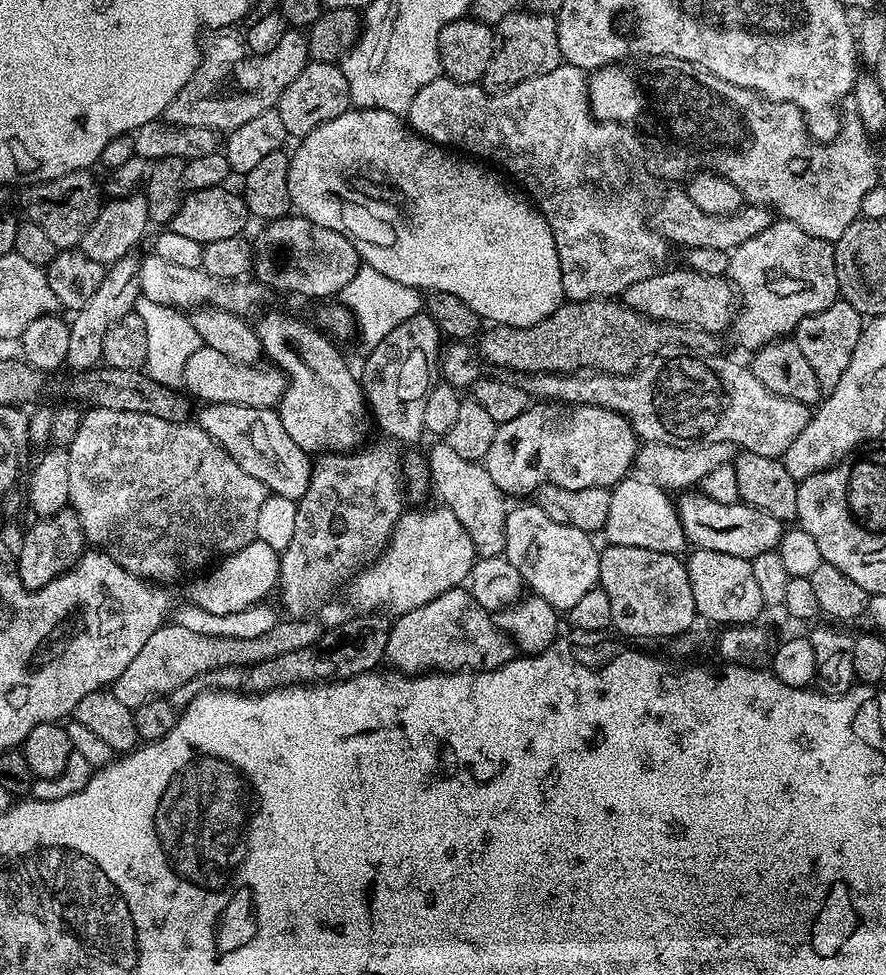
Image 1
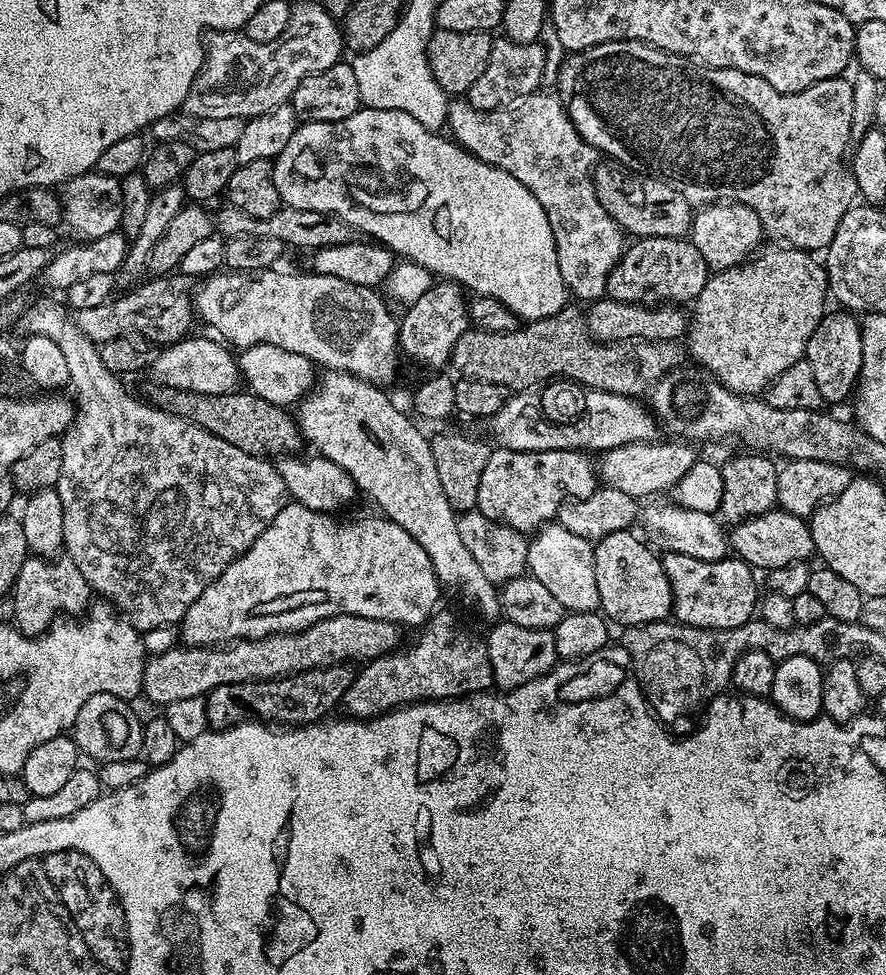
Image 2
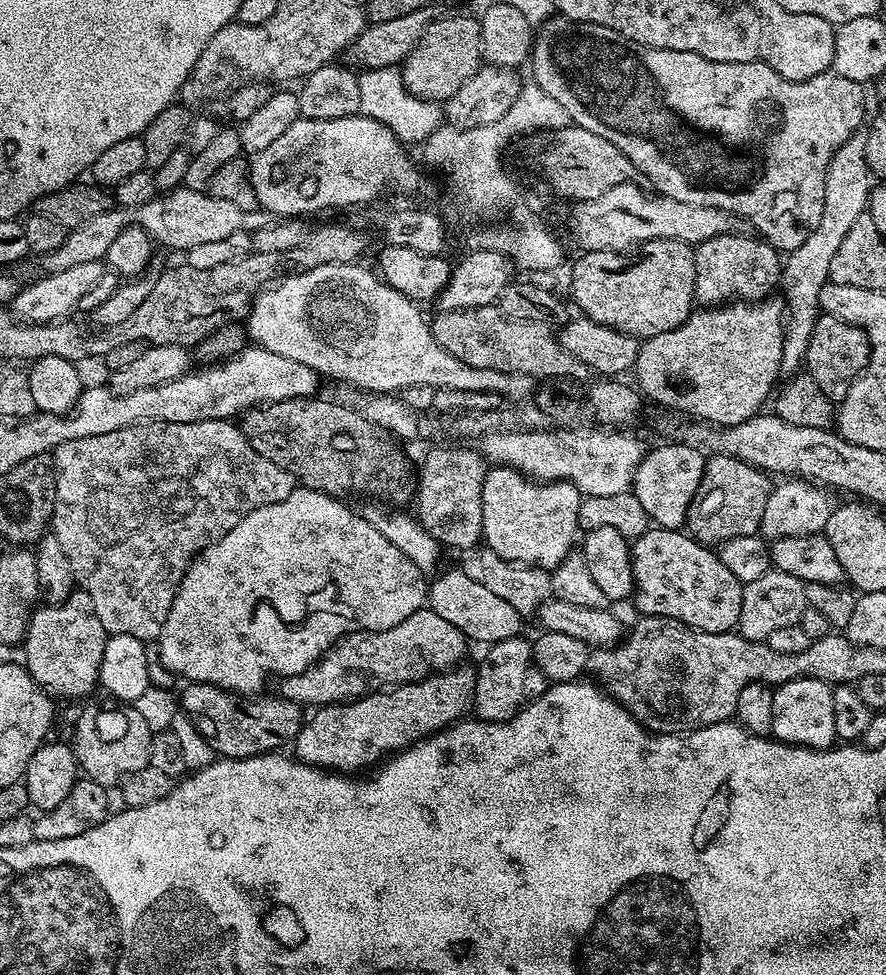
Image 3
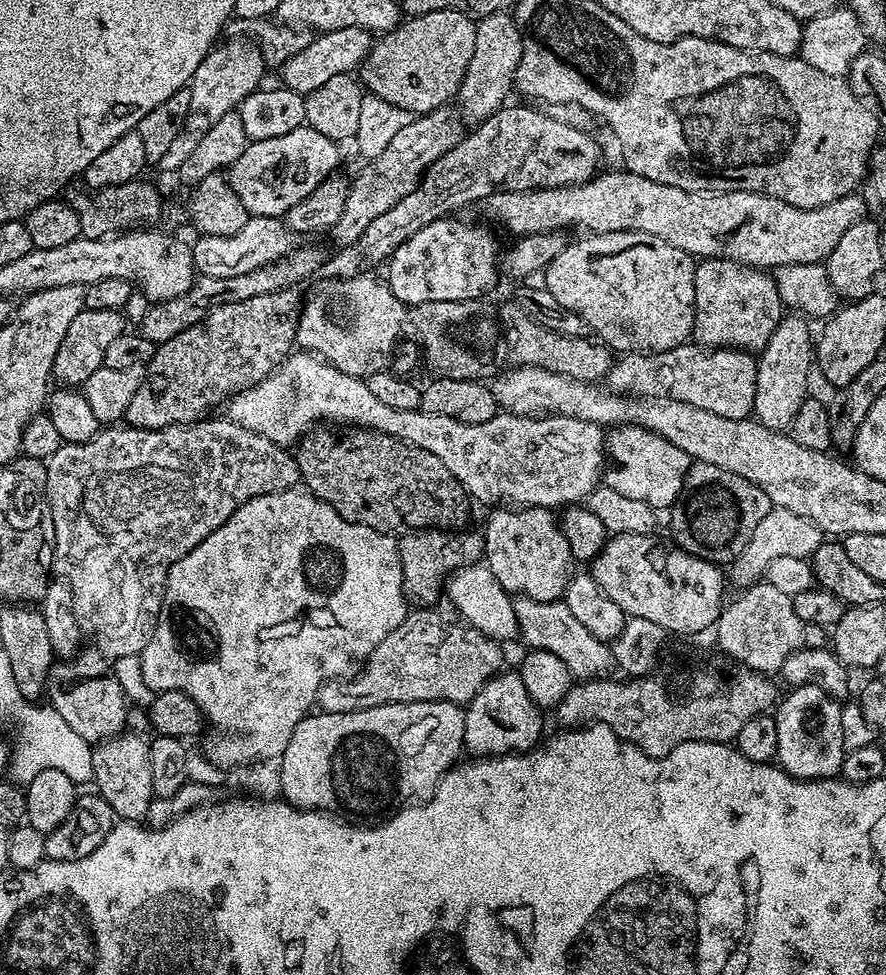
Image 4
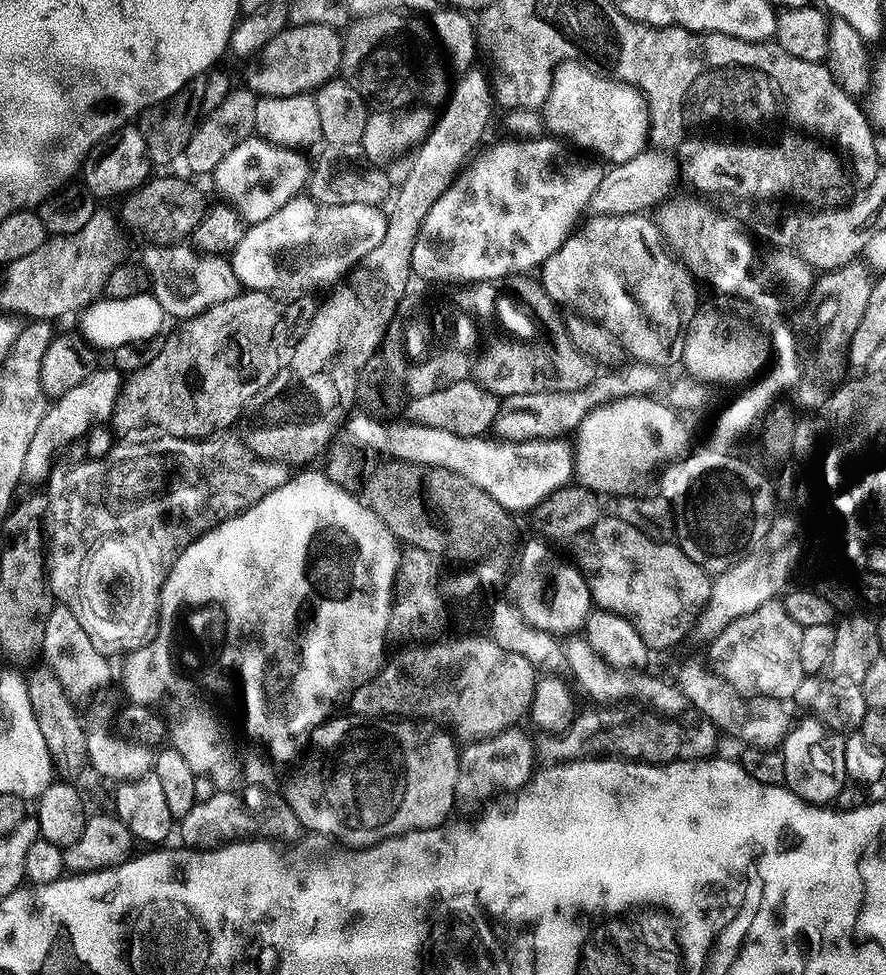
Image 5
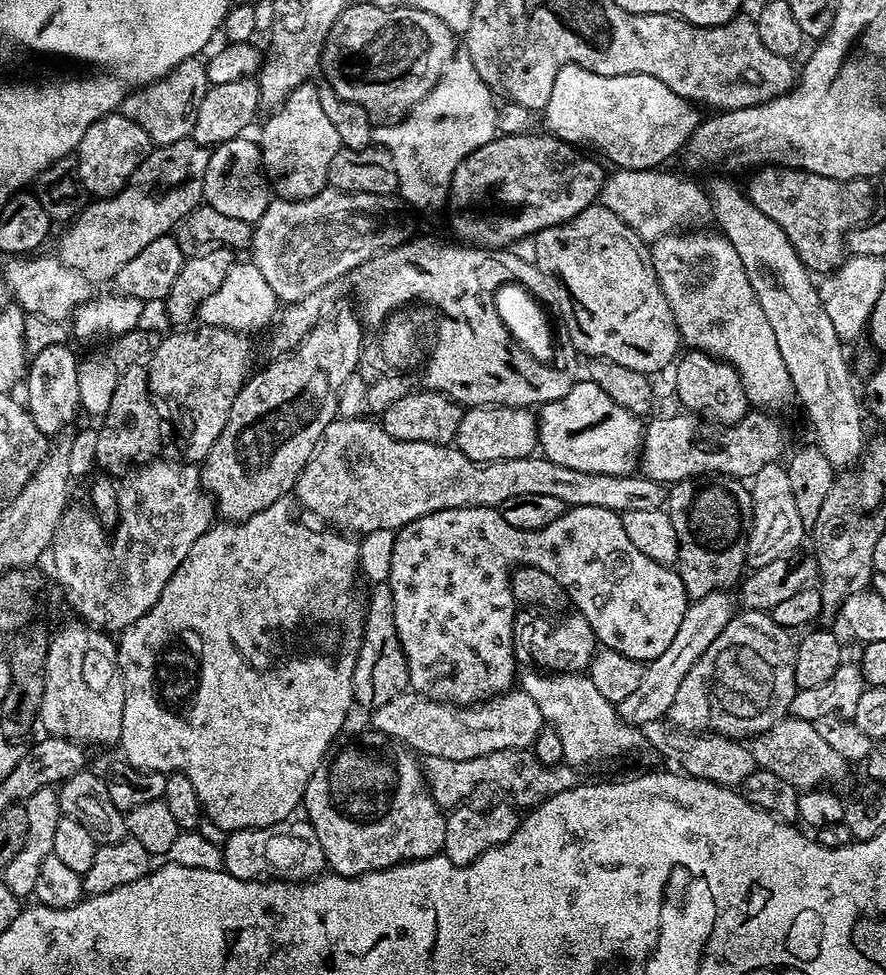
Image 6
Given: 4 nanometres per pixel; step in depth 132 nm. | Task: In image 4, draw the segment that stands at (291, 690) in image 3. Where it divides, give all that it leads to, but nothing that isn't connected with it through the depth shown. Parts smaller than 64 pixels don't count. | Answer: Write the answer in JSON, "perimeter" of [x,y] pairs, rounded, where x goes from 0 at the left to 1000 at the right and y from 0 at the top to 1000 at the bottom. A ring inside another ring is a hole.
{"perimeter":[[[492,626],[462,627],[460,633],[451,639],[449,646],[440,646],[440,650],[436,650],[436,654],[427,658],[427,663],[411,678],[405,688],[392,695],[365,702],[360,712],[357,713],[360,729],[391,732],[418,724],[473,718],[503,718],[520,724],[527,723],[528,719],[540,712],[543,704],[570,684],[569,669],[564,666],[568,664],[527,639],[509,640],[488,627]]]}

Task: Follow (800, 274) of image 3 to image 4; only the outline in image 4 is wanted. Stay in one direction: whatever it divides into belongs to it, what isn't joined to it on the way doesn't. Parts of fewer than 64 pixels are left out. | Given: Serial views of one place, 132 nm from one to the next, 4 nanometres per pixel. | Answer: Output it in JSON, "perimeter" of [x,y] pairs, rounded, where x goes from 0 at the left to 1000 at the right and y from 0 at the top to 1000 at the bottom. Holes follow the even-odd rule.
{"perimeter":[[[889,322],[881,327],[853,370],[854,399],[849,422],[860,437],[875,443],[885,443],[893,437],[896,425],[901,425],[901,416],[905,416],[913,405],[912,381],[919,377],[919,341],[916,345],[913,329],[906,323],[897,323]]]}

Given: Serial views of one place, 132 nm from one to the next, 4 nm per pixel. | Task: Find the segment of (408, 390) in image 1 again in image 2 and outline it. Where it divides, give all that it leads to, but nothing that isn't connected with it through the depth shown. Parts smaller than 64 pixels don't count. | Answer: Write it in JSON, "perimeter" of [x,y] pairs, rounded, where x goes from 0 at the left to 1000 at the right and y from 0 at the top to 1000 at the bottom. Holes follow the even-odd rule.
{"perimeter":[[[492,289],[485,297],[481,297],[481,302],[476,302],[476,306],[472,306],[472,310],[459,313],[455,317],[456,325],[450,325],[451,333],[451,361],[457,366],[460,365],[465,369],[471,369],[474,373],[488,377],[483,379],[497,379],[500,373],[505,374],[510,368],[510,360],[517,351],[517,347],[523,341],[529,339],[530,329],[528,327],[528,313],[526,311],[525,296],[520,295],[514,289]]]}

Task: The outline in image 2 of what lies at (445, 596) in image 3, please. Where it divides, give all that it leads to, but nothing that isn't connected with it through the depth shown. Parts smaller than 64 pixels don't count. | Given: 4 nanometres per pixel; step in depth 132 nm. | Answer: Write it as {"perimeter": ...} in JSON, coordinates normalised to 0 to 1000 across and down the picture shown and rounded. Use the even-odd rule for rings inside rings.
{"perimeter":[[[367,381],[360,387],[359,395],[339,411],[334,418],[334,432],[342,450],[356,458],[360,467],[386,478],[401,492],[403,502],[413,505],[437,532],[454,539],[456,544],[480,564],[490,581],[492,595],[502,603],[518,605],[528,615],[535,617],[552,636],[564,629],[564,612],[561,600],[555,599],[541,584],[540,576],[532,571],[530,564],[518,551],[517,529],[508,519],[507,511],[495,493],[486,450],[432,403],[428,395],[405,389],[393,382]]]}

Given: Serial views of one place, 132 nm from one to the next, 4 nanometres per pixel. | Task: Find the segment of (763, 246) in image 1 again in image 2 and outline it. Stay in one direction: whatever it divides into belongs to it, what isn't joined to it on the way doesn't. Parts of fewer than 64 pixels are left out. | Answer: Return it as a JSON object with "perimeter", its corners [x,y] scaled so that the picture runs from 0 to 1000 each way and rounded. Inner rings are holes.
{"perimeter":[[[888,252],[863,253],[839,271],[800,282],[797,293],[786,303],[779,316],[774,342],[774,361],[787,374],[802,384],[815,396],[834,406],[861,403],[887,375],[909,368],[907,360],[914,343],[932,322],[930,307],[936,307],[935,280],[931,272],[920,267],[915,257]]]}

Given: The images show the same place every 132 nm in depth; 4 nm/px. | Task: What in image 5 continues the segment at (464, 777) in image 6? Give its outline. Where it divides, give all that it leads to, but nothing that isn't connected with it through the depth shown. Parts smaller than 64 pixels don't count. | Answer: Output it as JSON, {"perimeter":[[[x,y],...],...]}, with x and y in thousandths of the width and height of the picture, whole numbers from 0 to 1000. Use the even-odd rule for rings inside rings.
{"perimeter":[[[668,728],[673,730],[661,730],[651,732],[643,749],[639,749],[629,755],[622,755],[620,751],[609,751],[603,759],[603,772],[606,781],[615,785],[642,784],[646,779],[663,779],[665,777],[699,777],[702,779],[717,779],[725,784],[755,784],[766,779],[798,779],[805,774],[808,767],[808,757],[810,750],[807,744],[800,741],[791,741],[782,749],[781,755],[772,751],[762,737],[751,736],[744,732],[727,732],[731,734],[713,734],[708,738],[704,734],[699,734],[695,728]]]}

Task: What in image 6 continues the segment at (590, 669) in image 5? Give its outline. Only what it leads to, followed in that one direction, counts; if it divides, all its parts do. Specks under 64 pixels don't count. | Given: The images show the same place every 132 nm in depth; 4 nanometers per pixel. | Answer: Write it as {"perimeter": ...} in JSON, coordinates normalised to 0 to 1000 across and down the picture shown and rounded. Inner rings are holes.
{"perimeter":[[[753,737],[739,738],[726,744],[725,759],[754,779],[760,779],[775,795],[792,798],[797,802],[814,804],[816,808],[831,808],[853,789],[853,779],[843,762],[813,755],[809,751],[774,751]]]}

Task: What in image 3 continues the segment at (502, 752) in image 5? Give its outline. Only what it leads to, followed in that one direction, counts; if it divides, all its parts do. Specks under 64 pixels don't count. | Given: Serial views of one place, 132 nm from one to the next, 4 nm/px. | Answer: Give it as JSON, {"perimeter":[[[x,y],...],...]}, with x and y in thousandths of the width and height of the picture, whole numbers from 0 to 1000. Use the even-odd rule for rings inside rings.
{"perimeter":[[[590,651],[571,654],[561,661],[554,662],[546,673],[546,678],[537,685],[537,721],[535,730],[543,738],[574,738],[581,734],[597,718],[606,718],[619,705],[621,699],[612,691],[612,687],[605,681],[605,672],[600,669],[600,662]]]}

